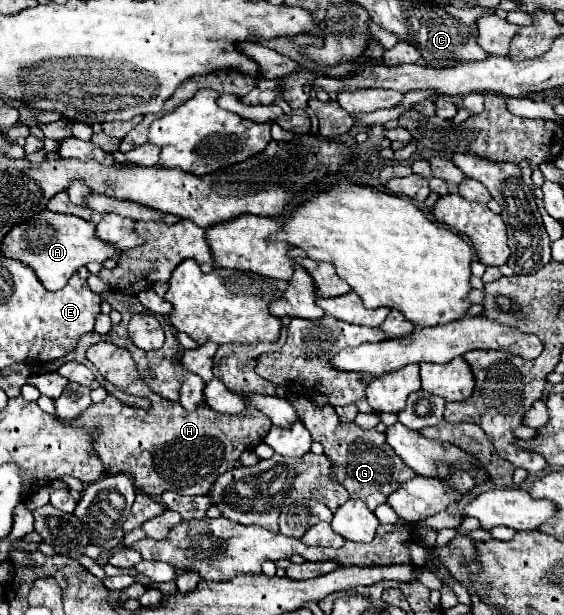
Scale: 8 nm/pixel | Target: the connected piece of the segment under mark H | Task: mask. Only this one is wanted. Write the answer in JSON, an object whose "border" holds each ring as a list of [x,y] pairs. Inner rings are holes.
{"border":[[[108,395],[102,403],[92,403],[84,409],[80,417],[64,423],[92,431],[94,453],[104,463],[104,473],[130,475],[136,489],[150,497],[160,497],[164,491],[190,497],[206,495],[218,475],[238,465],[242,451],[262,443],[272,425],[266,415],[250,405],[244,415],[222,415],[208,405],[186,411],[178,401],[168,401],[160,395],[152,399],[150,411],[122,405]]]}

